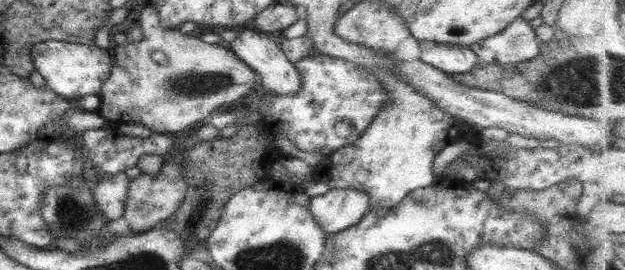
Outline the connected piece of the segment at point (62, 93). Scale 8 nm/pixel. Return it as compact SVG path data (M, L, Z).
M47 40L41 43L33 44L27 47L29 52L33 69L37 71L39 76L45 82L45 88L52 91L57 97L61 99L81 99L86 95L98 95L101 90L101 85L107 80L107 76L113 66L113 59L107 54L106 50L102 50L94 43L78 44L67 43L57 40Z

